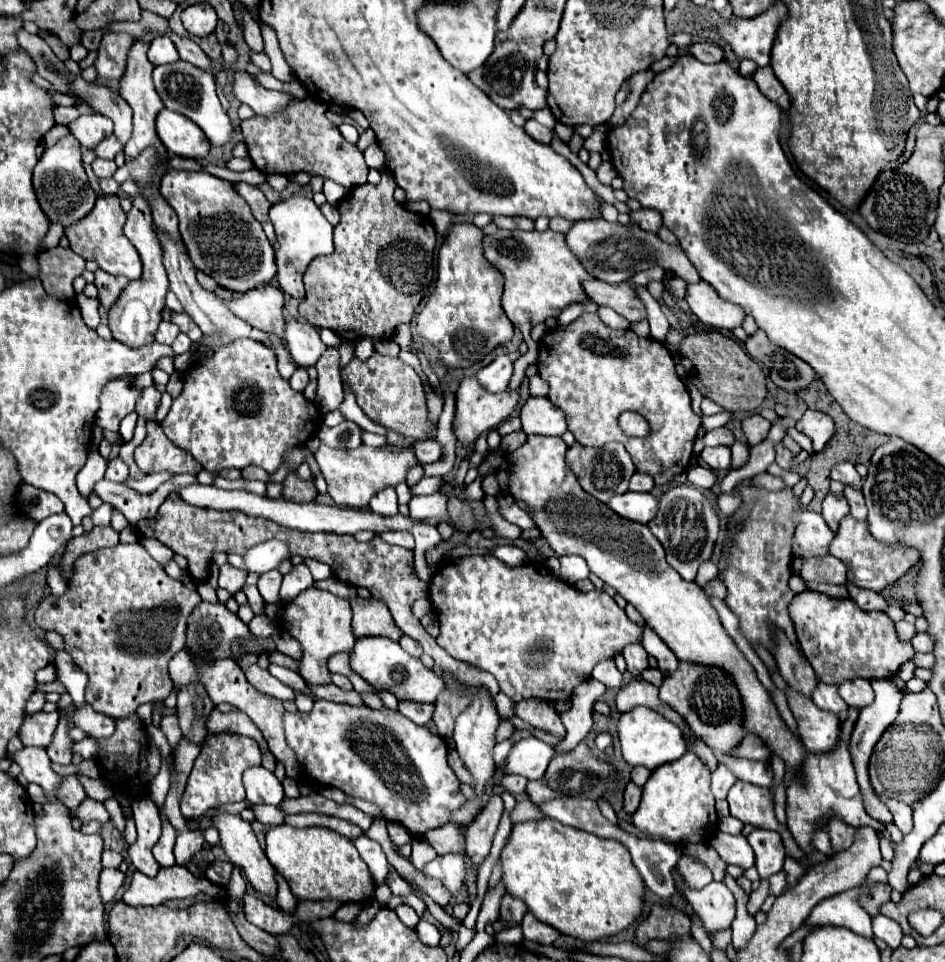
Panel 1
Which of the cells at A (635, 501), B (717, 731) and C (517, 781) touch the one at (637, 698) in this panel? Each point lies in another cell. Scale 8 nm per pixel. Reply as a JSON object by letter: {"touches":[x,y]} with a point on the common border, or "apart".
{"A":"apart","B":{"touches":[674,710]},"C":"apart"}

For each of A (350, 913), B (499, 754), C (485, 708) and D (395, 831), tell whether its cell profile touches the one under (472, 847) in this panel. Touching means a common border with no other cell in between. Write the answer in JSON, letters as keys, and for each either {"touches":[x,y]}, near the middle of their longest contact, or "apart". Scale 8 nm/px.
{"A":"apart","B":"apart","C":{"touches":[474,818]},"D":"apart"}

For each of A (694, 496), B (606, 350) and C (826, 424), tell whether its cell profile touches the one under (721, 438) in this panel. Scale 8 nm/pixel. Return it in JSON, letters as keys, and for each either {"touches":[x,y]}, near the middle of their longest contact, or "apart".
{"A":"apart","B":{"touches":[692,448]},"C":"apart"}

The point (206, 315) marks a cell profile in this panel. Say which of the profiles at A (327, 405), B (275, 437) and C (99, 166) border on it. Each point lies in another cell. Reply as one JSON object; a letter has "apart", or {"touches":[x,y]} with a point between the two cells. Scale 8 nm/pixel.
{"A":"apart","B":{"touches":[246,337]},"C":"apart"}

